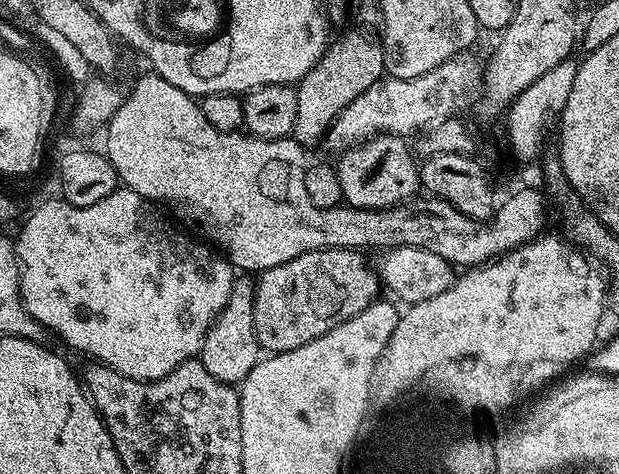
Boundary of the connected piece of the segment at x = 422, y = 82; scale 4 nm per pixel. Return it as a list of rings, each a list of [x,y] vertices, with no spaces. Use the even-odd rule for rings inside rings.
[[[457,55],[446,63],[434,67],[426,75],[414,79],[388,77],[370,86],[358,95],[336,117],[326,136],[326,145],[340,155],[345,150],[355,149],[368,143],[375,133],[416,133],[431,129],[451,117],[457,116],[464,100],[482,85],[482,65],[472,55]]]

